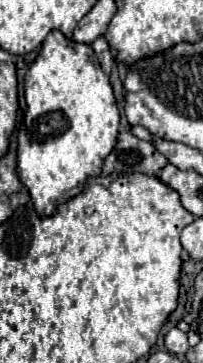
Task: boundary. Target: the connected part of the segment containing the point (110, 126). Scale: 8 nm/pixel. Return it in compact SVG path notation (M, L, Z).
M59 31L47 35L41 53L25 75L25 103L25 135L17 139L17 175L29 191L35 211L41 217L49 217L63 201L77 195L89 177L101 175L103 161L117 143L121 115L109 77L103 73L95 51L89 45L65 39Z

